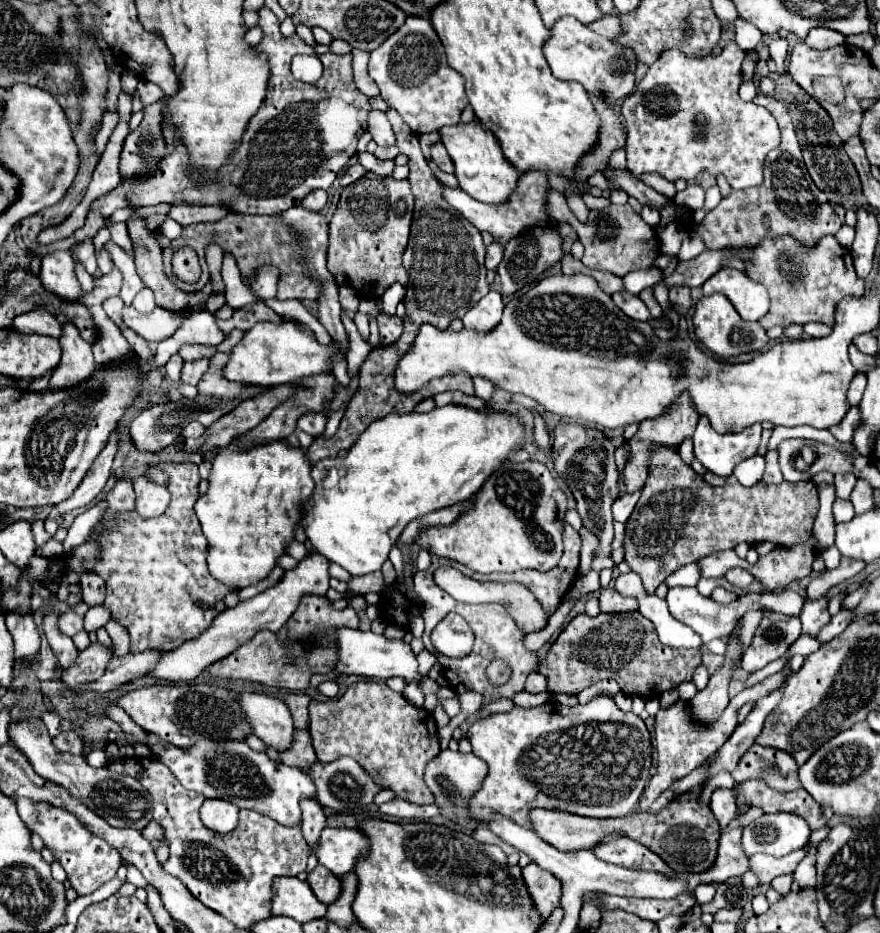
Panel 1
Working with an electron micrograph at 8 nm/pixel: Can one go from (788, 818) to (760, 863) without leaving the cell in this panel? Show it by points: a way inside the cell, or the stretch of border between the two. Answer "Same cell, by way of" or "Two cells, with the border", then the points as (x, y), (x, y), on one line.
Two cells, with the border (750, 857), (757, 853), (764, 853), (770, 856), (775, 856), (776, 858), (782, 858), (782, 856), (790, 855), (792, 852), (808, 848)

